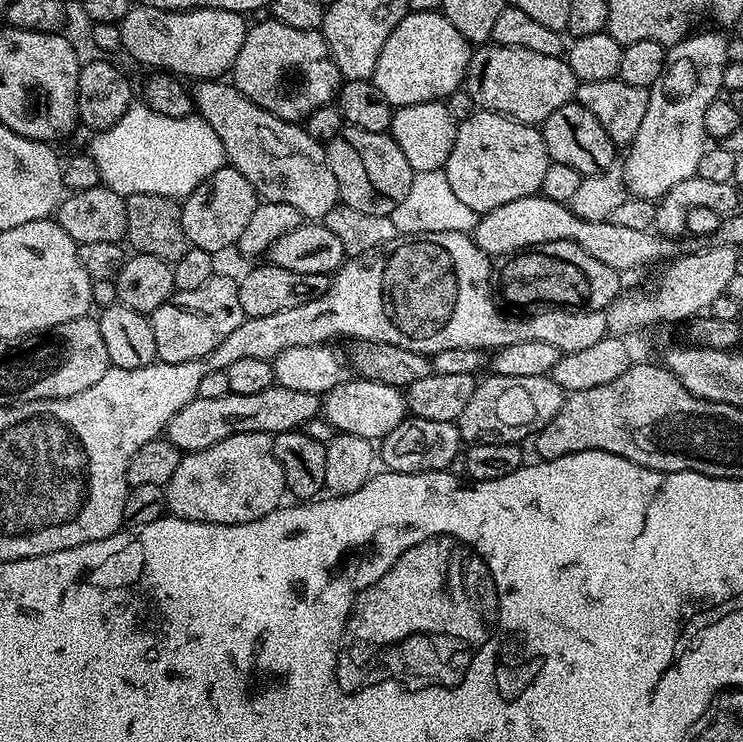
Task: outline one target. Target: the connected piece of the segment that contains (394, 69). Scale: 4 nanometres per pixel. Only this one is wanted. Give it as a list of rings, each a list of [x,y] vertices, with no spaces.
[[[409,12],[394,26],[390,38],[386,38],[371,81],[382,98],[396,108],[431,100],[443,101],[465,83],[472,53],[468,41],[450,26],[443,12]]]

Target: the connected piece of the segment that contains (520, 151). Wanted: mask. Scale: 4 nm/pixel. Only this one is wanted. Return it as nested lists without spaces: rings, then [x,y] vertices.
[[[478,110],[470,118],[459,121],[454,150],[450,150],[450,158],[442,170],[448,175],[448,181],[450,187],[454,189],[455,196],[464,205],[470,206],[470,210],[483,214],[498,206],[506,206],[506,202],[537,195],[549,163],[544,133],[539,127],[523,124],[497,112]]]

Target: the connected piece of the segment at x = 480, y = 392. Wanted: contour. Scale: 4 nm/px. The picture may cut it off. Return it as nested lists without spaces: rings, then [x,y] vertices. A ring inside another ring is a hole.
[[[488,374],[485,380],[481,379],[476,385],[474,394],[470,394],[470,402],[466,402],[465,408],[458,421],[461,441],[473,444],[520,444],[524,439],[535,437],[536,433],[545,428],[558,414],[558,410],[564,401],[565,392],[552,380],[551,375],[535,376],[534,378],[506,378]]]

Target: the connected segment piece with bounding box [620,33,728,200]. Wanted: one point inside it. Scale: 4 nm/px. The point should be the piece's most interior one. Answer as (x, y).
(671, 139)

